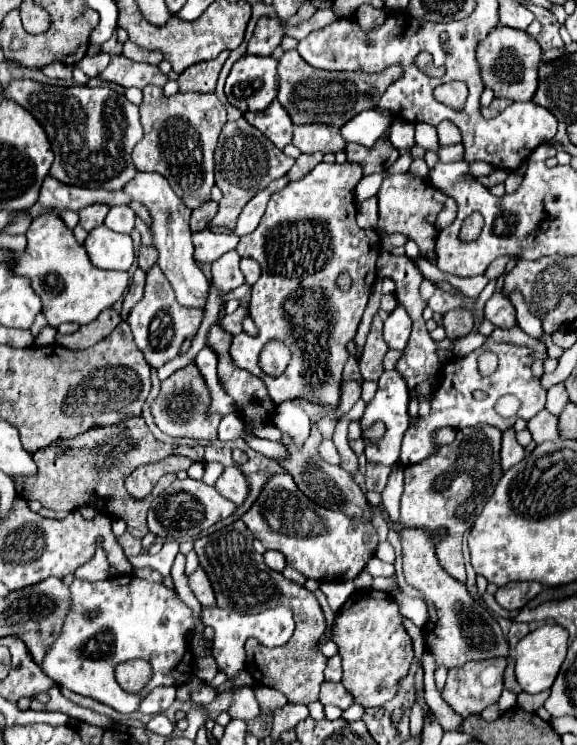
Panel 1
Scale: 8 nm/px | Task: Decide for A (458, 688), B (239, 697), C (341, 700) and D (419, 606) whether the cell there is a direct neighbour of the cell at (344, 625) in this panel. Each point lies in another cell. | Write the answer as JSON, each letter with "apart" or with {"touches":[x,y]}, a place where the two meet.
{"A":"apart","B":"apart","C":{"touches":[348,691]},"D":{"touches":[398,607]}}

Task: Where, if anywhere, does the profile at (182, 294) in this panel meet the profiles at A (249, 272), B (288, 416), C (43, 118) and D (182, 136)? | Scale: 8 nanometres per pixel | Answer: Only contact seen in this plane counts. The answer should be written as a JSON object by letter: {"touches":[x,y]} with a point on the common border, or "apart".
{"A":"apart","B":"apart","C":{"touches":[129,180]},"D":{"touches":[169,186]}}

